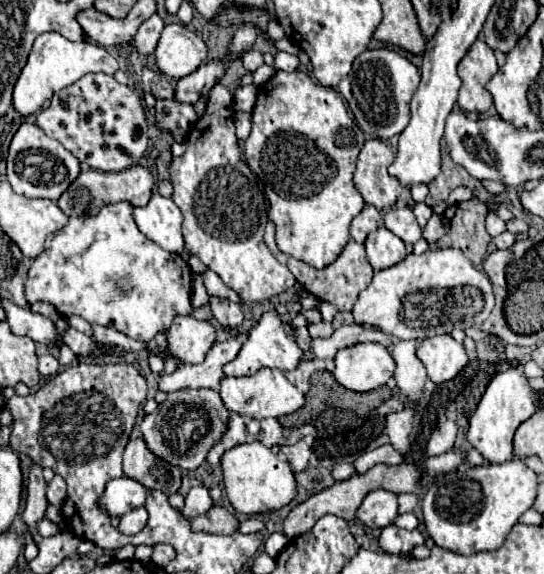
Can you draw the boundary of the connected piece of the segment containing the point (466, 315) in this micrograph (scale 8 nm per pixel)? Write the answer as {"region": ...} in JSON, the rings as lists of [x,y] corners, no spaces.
{"region":[[[449,247],[449,249],[435,249],[435,251],[429,249],[423,255],[411,253],[401,263],[377,271],[373,283],[365,291],[361,291],[353,307],[353,315],[359,325],[363,323],[373,325],[397,339],[425,339],[433,335],[451,333],[453,329],[475,327],[479,325],[479,319],[483,323],[489,317],[491,309],[493,309],[493,291],[487,275],[477,271],[461,249]]]}

